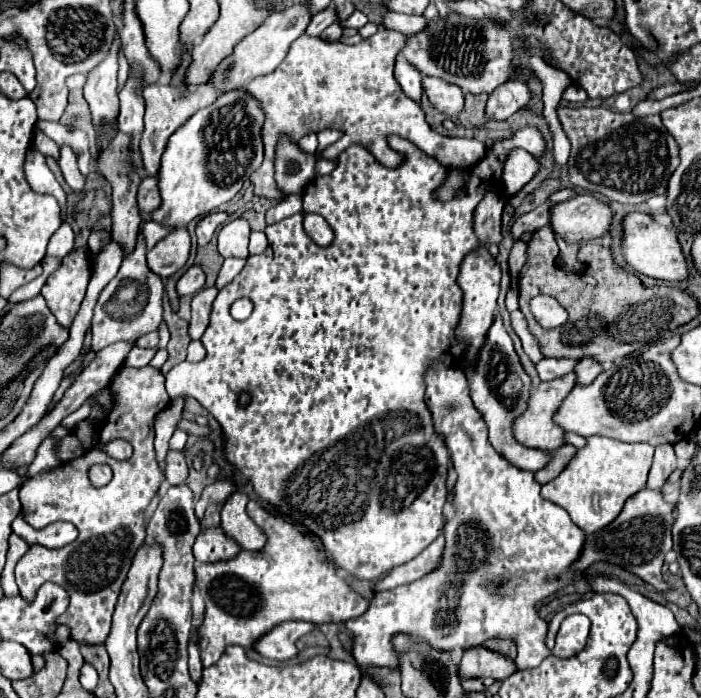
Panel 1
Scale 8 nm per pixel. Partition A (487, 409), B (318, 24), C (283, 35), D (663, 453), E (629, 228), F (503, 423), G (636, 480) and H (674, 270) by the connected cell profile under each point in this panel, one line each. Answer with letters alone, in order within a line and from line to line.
A F
B
C
D
E H
G

